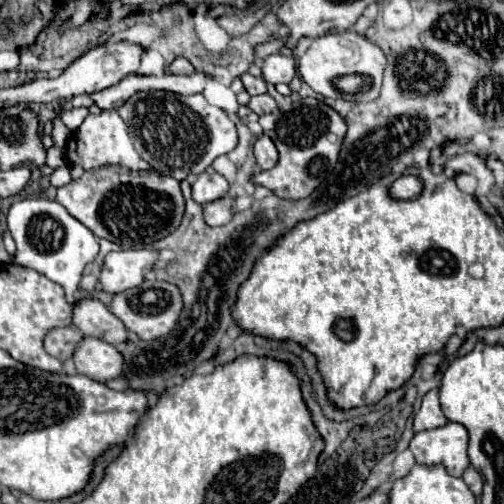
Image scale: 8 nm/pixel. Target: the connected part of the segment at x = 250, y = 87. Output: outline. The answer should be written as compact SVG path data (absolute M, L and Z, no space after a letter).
M242 74L240 76L242 84L244 84L244 90L252 96L252 94L264 94L266 92L266 82L262 78L254 78L252 74Z

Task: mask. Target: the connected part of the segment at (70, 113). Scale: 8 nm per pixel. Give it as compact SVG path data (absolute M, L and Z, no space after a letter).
M80 106L80 108L66 110L60 118L62 118L62 122L66 124L66 128L68 128L70 132L74 132L74 130L84 122L84 118L86 118L88 114L90 114L90 112L88 112L88 108L86 108L86 106Z

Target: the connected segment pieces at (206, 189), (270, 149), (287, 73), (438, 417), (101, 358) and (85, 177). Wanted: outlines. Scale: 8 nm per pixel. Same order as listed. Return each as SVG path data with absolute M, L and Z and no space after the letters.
M206 170L198 174L196 182L192 184L192 198L198 204L208 204L212 200L218 200L226 196L226 192L228 192L228 180L214 170Z
M262 134L256 140L256 144L254 144L254 158L256 158L256 162L258 162L258 166L262 170L270 170L270 168L276 166L276 162L278 162L278 150L276 150L274 142L266 134Z
M270 54L262 66L262 78L270 84L290 82L296 74L296 58L284 54Z
M430 390L424 398L422 398L422 406L420 412L414 418L414 430L422 432L422 430L430 430L430 428L440 428L448 422L448 418L444 416L442 408L440 408L440 400L438 400L438 390Z
M86 336L74 352L74 364L80 374L96 382L108 382L122 376L124 358L112 344Z
M100 166L96 170L86 170L78 180L58 188L56 200L86 228L90 228L98 238L106 238L122 248L146 248L168 234L172 234L184 216L184 198L180 182L176 178L158 174L156 170L128 170L124 166Z

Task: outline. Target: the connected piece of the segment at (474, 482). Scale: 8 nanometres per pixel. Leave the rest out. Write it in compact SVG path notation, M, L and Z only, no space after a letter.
M472 466L464 472L464 482L468 484L468 488L476 494L476 496L480 496L482 494L482 486L484 486L484 478L480 476L480 472L476 472Z

